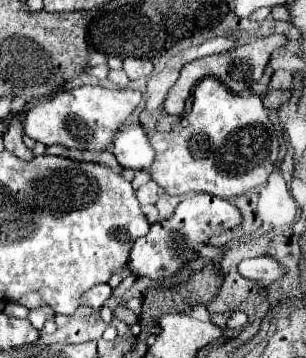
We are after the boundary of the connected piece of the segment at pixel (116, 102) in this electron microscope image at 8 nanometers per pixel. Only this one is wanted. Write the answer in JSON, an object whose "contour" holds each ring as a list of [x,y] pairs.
{"contour":[[[80,86],[74,90],[60,90],[56,96],[46,98],[32,106],[24,118],[24,132],[36,142],[46,146],[62,144],[76,150],[106,150],[126,118],[140,104],[142,92],[138,90],[114,90],[102,86]]]}

